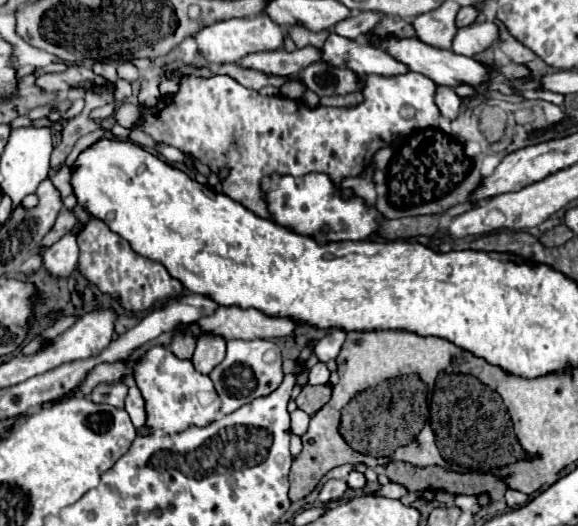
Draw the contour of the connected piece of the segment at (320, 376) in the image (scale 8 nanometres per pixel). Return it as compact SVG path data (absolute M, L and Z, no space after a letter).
M317 362L308 372L308 384L325 385L329 382L329 374L331 372L327 370L327 366L323 362Z

